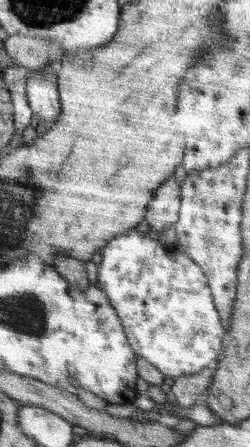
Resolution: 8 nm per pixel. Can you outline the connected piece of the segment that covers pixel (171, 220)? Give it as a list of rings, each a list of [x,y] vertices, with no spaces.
[[[169,178],[169,180],[163,182],[161,188],[157,189],[153,201],[150,202],[148,213],[145,215],[146,222],[148,222],[151,232],[163,235],[167,233],[168,228],[173,226],[179,218],[180,202],[181,183],[178,183],[174,178]]]

